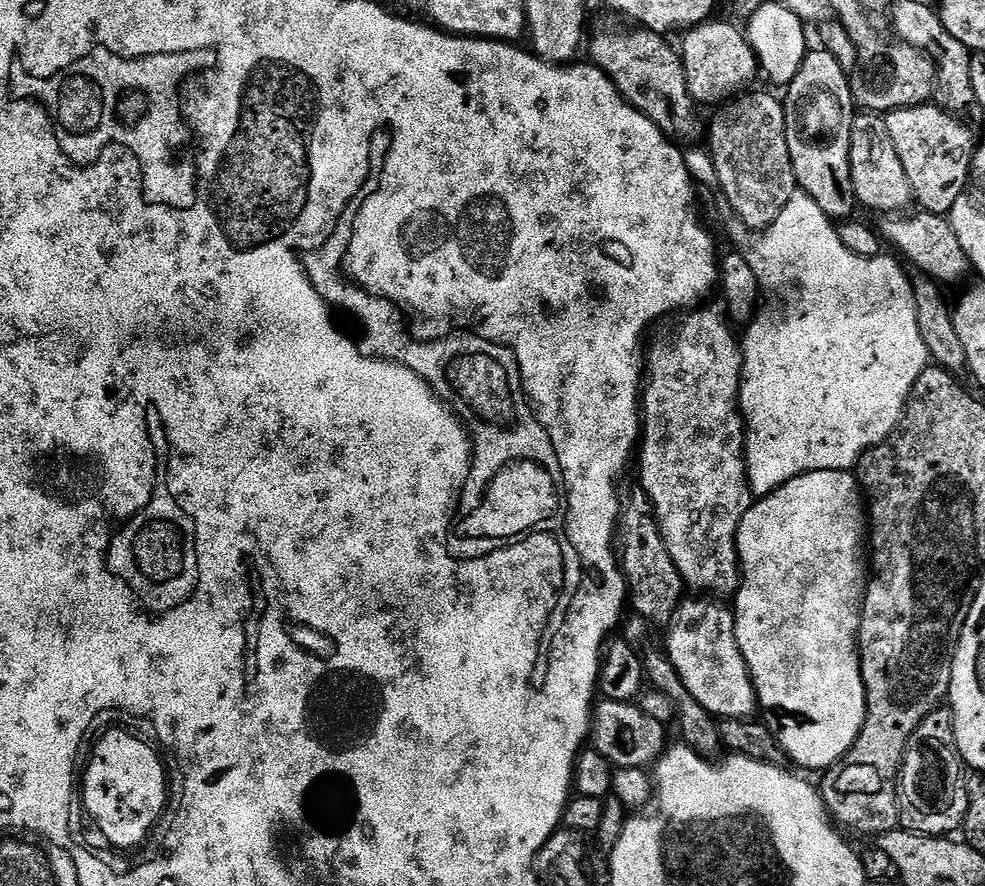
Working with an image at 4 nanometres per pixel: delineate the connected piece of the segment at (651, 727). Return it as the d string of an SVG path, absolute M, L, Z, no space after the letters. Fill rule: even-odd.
M604 698L595 705L592 714L590 748L607 760L613 769L647 769L655 765L666 751L664 732L666 732L666 725L647 716L640 709L639 703L612 701Z

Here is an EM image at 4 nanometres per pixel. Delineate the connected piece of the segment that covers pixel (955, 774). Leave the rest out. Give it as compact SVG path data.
M948 706L935 708L930 715L922 718L918 730L914 730L904 751L904 761L900 763L898 781L899 827L903 831L948 838L963 829L968 805L968 776L964 759L956 751L955 743L952 710Z

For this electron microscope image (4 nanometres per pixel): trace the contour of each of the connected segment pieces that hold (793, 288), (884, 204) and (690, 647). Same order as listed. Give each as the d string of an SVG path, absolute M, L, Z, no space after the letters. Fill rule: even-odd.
M796 191L790 198L790 202L782 206L782 214L778 214L778 218L774 218L772 225L761 232L745 226L733 214L728 200L721 199L719 203L724 228L728 231L729 238L736 243L733 244L735 251L744 256L750 270L754 270L756 283L762 293L763 307L753 315L746 328L748 333L742 336L740 366L740 415L746 433L744 461L748 464L748 485L752 488L753 497L769 496L775 488L781 488L795 476L801 476L807 472L818 470L846 472L855 469L864 453L878 446L895 430L897 422L900 421L900 415L904 413L904 408L908 404L908 396L912 393L914 382L930 364L928 351L922 342L922 334L918 334L918 314L912 297L912 282L909 273L906 274L900 269L899 259L891 260L887 254L874 258L858 258L853 252L846 250L846 246L842 246L837 225L829 216L822 214L818 202L814 202L814 198L810 198L810 194L805 192Z
M861 111L854 118L850 134L850 178L854 182L854 194L857 205L869 208L879 214L900 214L913 207L912 187L902 170L902 158L894 150L894 138L886 130L884 116Z
M712 598L681 599L666 625L666 655L686 690L712 717L747 721L757 711L756 687L738 650L736 618L731 607L723 608Z

